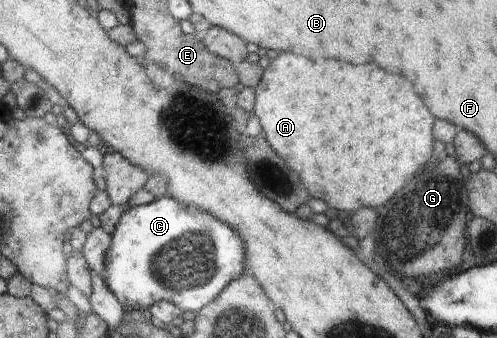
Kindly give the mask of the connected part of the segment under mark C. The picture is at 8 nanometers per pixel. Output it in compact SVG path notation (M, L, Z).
M166 195L149 205L131 206L122 215L113 236L114 242L106 265L107 282L128 311L150 309L156 303L166 301L182 308L186 316L196 316L244 272L244 242L236 230L204 208L200 210L196 204L186 204L174 196Z

